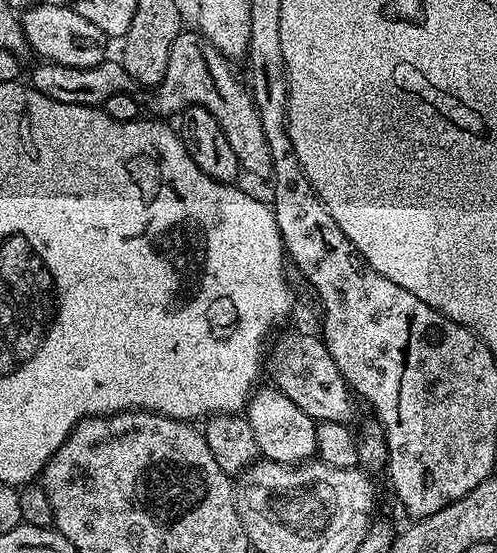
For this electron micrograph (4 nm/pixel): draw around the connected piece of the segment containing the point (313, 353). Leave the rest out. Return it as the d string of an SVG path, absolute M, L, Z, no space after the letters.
M285 334L278 340L277 350L270 354L268 351L267 370L273 373L272 385L282 390L294 404L299 404L299 408L303 408L314 422L349 426L357 418L358 399L339 372L339 364L335 364L324 341L314 334Z

